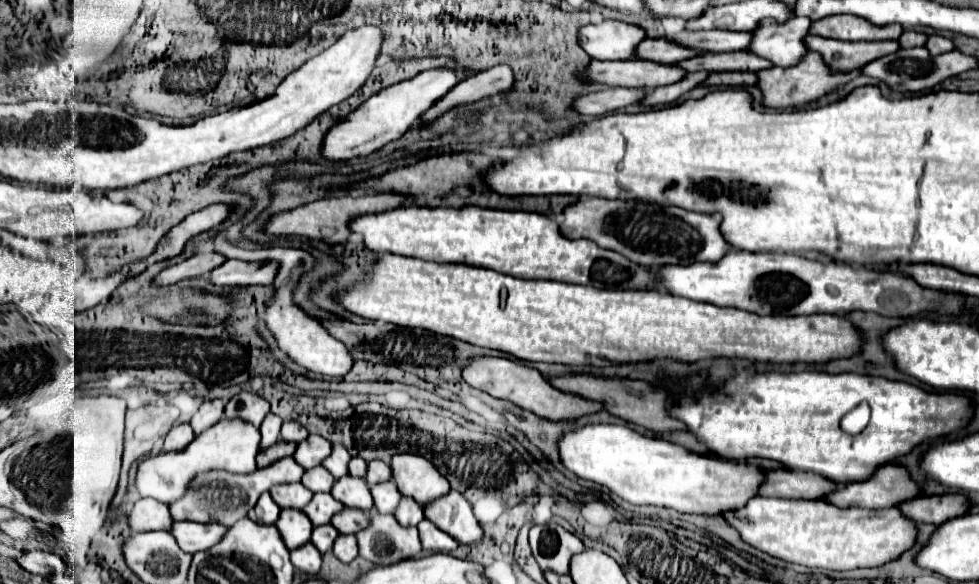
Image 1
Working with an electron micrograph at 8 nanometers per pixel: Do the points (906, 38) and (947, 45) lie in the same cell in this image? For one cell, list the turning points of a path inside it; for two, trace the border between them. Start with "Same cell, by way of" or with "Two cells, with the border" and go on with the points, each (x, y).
Two cells, with the border (925, 47), (925, 42), (927, 42), (928, 35)

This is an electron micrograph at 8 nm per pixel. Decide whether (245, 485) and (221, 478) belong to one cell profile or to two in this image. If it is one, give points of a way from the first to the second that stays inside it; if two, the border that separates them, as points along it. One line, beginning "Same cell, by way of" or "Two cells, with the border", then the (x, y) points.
Same cell, by way of (233, 479)

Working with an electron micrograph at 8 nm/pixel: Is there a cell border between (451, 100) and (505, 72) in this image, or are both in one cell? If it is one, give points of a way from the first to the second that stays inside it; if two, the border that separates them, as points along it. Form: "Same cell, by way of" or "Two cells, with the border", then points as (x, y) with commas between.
Same cell, by way of (504, 72)

